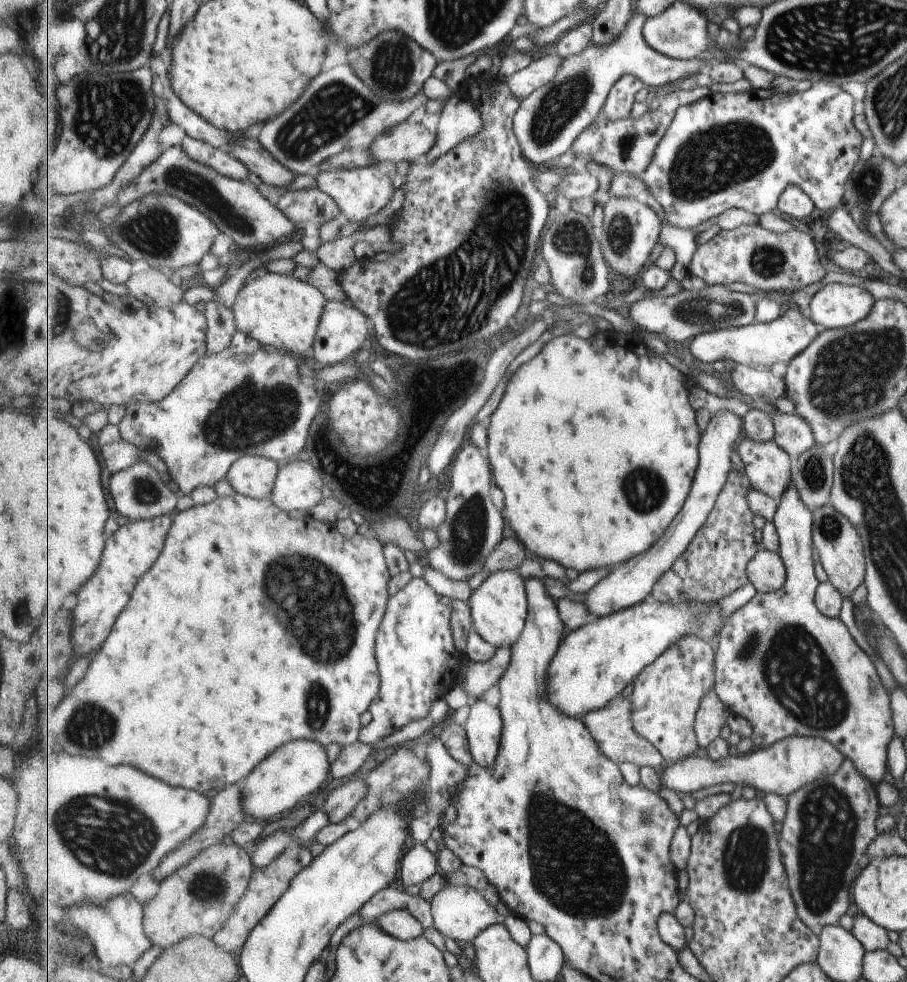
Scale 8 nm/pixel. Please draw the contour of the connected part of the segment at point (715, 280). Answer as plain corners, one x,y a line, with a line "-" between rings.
758,223
717,230
706,237
693,254
689,275
700,278
708,286
743,282
764,291
790,291
819,282
825,276
825,270
807,233
799,230
771,232

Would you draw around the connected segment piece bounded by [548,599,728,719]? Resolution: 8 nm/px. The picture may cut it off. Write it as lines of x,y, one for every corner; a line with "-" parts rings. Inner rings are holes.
690,599
685,602
657,601
639,604
636,607
595,619
593,622
568,631
561,643
560,650
556,652
552,666
548,670
548,692
551,694
552,704
565,715
576,719
582,719
588,712
596,711
607,706
616,699
621,692
634,684
637,677
657,657
660,657
671,646
676,646
685,635
697,635
702,639
713,638
713,634
719,634
727,626
727,618
721,618
717,601
699,601

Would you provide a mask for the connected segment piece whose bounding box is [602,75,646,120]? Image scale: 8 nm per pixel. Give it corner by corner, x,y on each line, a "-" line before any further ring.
635,75
622,76
617,84
613,85
602,116
605,116
605,119
613,120
632,116
635,96
643,87
646,87
646,84
639,77

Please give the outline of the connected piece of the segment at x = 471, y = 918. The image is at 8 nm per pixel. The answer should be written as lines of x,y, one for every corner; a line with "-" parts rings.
451,884
447,886
432,900
435,928
445,937
452,938
459,945
473,944
474,940
486,928
497,922
502,922
503,917
497,912
493,904
481,894
481,891
471,887
461,887

